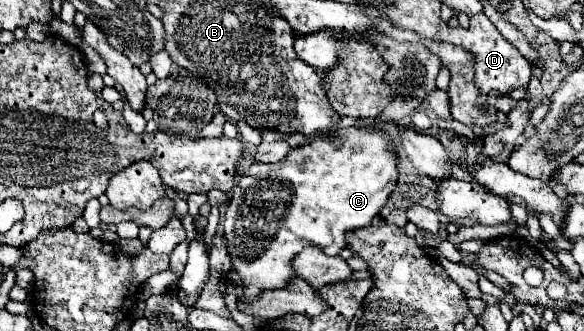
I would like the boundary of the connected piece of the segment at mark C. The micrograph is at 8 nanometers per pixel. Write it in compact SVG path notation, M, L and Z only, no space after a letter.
M340 129L334 135L314 137L308 145L292 149L278 163L254 161L238 175L224 215L226 243L234 271L240 277L242 301L254 301L262 291L282 289L294 279L292 259L306 247L318 247L326 255L340 255L348 247L346 235L358 227L368 227L382 211L388 195L394 191L398 179L398 159L390 139L380 131L368 129Z

